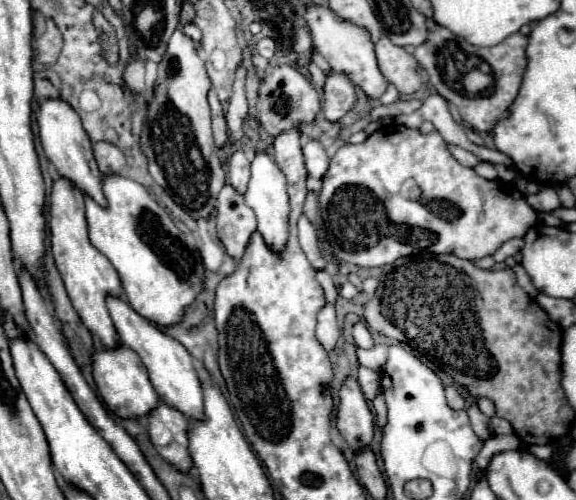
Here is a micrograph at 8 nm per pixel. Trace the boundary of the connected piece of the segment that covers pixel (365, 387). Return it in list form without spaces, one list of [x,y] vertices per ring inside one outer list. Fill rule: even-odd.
[[[360,366],[358,368],[358,384],[360,384],[362,394],[368,402],[376,398],[376,394],[378,394],[378,374],[374,374],[374,370]]]

